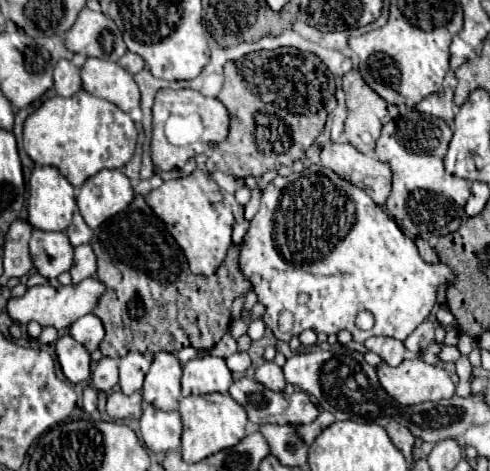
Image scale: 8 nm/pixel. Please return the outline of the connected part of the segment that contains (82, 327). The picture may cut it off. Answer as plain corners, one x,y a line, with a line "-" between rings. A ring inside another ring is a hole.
85,314
83,318
75,320
69,328
71,336
81,342
89,352
93,352
95,348
99,348
103,336
105,336
105,330
103,330
103,322
95,316
95,314

